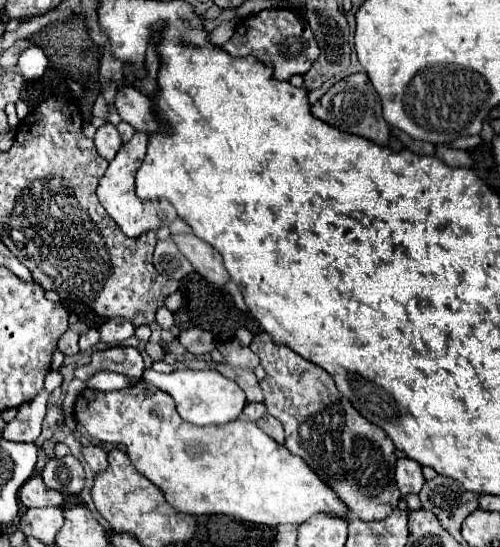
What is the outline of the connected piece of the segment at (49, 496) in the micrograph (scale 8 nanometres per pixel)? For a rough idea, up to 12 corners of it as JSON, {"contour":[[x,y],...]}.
{"contour":[[33,475],[19,491],[25,507],[59,507],[63,495]]}

